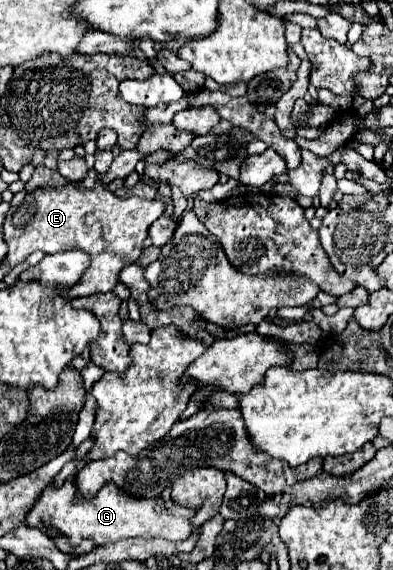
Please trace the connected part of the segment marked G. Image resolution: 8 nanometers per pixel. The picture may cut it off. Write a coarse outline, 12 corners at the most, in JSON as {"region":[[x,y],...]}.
{"region":[[75,480],[47,486],[27,526],[79,544],[185,540],[195,510],[105,484],[75,504]]}

